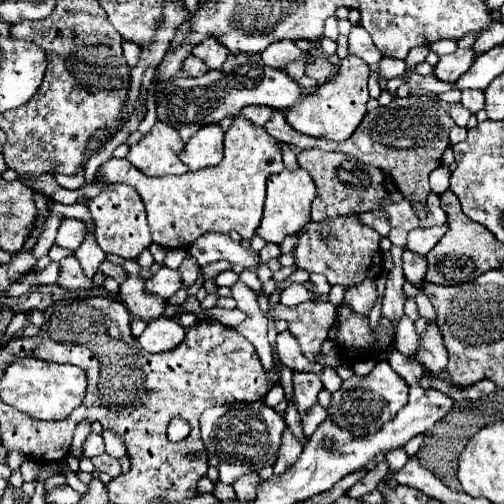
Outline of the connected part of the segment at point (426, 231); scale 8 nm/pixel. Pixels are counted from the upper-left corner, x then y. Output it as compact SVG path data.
M438 226L438 228L416 228L408 234L408 244L406 248L416 252L416 254L422 254L426 256L436 244L438 240L444 236L446 232L446 226Z

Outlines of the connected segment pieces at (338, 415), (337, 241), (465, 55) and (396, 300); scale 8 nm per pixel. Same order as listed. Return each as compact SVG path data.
M386 360L376 362L374 370L368 376L352 376L344 380L342 388L332 394L330 416L336 424L348 428L354 436L364 436L364 432L376 432L382 424L392 420L400 408L408 404L410 386L404 378L400 378Z
M338 216L336 220L326 220L320 224L308 222L304 232L300 232L294 256L300 268L324 274L330 284L342 284L346 288L360 284L370 276L376 278L382 272L380 236L376 230L360 224L356 216Z
M458 48L456 52L446 54L436 64L436 78L454 82L474 64L476 58L478 58L478 54L474 52L474 48Z
M392 246L390 254L392 254L392 268L388 270L388 280L386 280L386 292L384 292L384 300L382 300L382 316L392 320L392 326L396 328L398 320L404 314L404 302L406 296L402 292L402 286L406 282L404 272L402 272L402 246Z

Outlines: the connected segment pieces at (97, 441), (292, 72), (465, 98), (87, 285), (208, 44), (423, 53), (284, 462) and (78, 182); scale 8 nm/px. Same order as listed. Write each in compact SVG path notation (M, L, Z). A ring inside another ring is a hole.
M90 434L84 442L84 456L86 458L94 458L98 454L104 452L104 440L102 436L96 436L96 434Z
M304 54L302 58L290 62L290 64L284 68L284 72L286 72L290 78L294 78L294 80L302 78L302 76L304 76L304 66L306 66L306 56L308 56L308 54Z
M464 90L462 92L462 104L476 114L478 110L484 108L484 90Z
M74 256L62 259L60 266L62 266L62 268L60 268L60 278L56 280L58 286L62 286L62 288L72 288L72 290L74 290L74 288L92 290L92 288L96 286L94 280L84 274L80 262L78 262Z
M206 36L200 44L196 44L192 48L192 54L198 56L200 60L204 60L208 64L208 68L220 68L230 52L224 44L220 44L220 40L216 36Z
M416 46L416 48L412 48L412 50L408 52L408 56L406 56L408 68L410 68L410 66L416 66L416 64L420 64L420 62L424 62L426 56L428 56L428 52L430 52L428 46Z
M286 430L284 440L282 440L282 448L280 448L280 460L274 464L274 474L280 476L280 474L288 472L288 468L292 468L294 462L298 460L300 452L302 452L300 442L292 436L290 430Z
M80 172L80 176L60 176L60 174L56 174L56 182L62 188L82 188L84 172Z

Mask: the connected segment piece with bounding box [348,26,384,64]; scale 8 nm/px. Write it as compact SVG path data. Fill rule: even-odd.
M362 26L352 28L352 32L348 34L348 46L350 54L362 58L366 64L376 64L384 58L384 54L372 44L372 38L368 36L368 32L364 32Z

